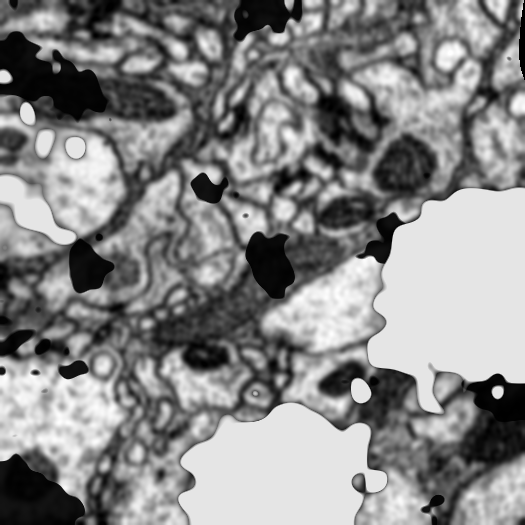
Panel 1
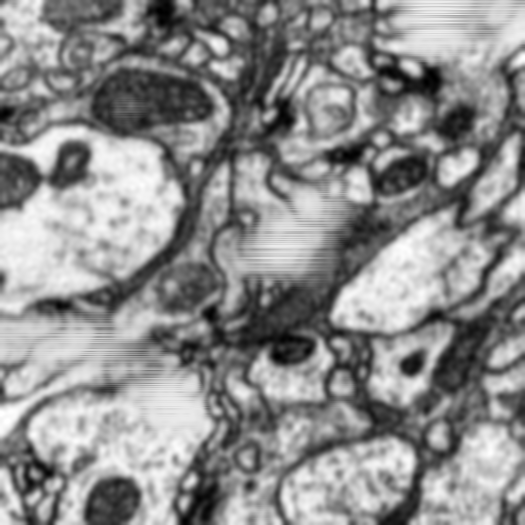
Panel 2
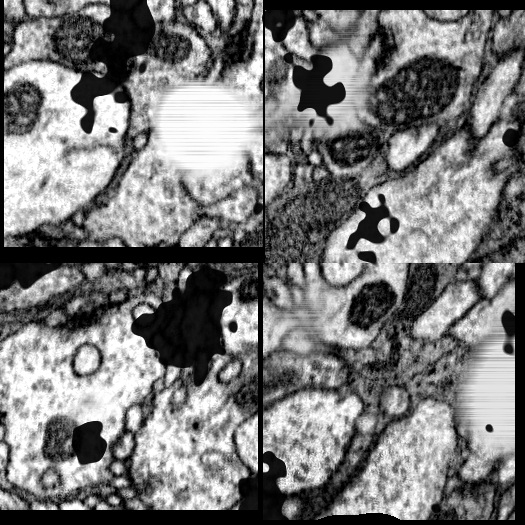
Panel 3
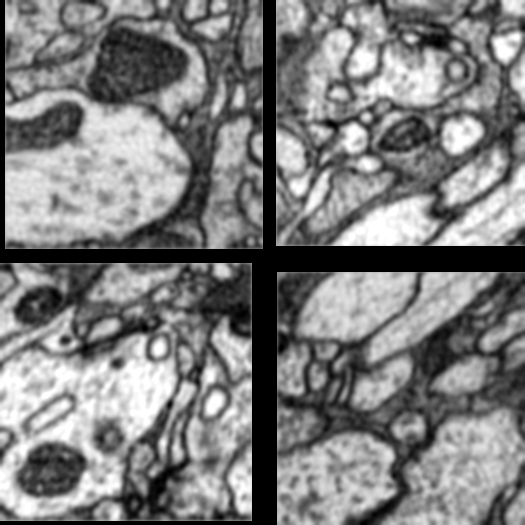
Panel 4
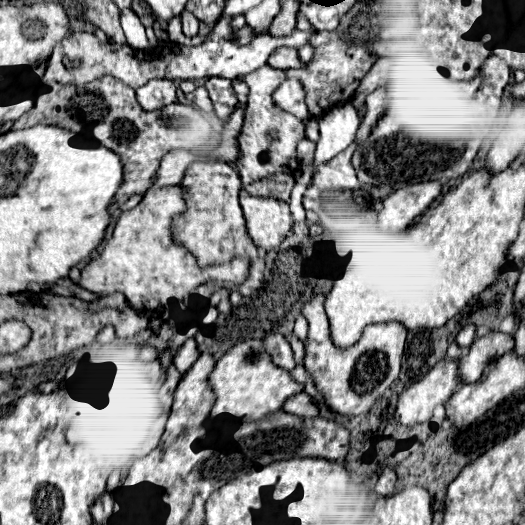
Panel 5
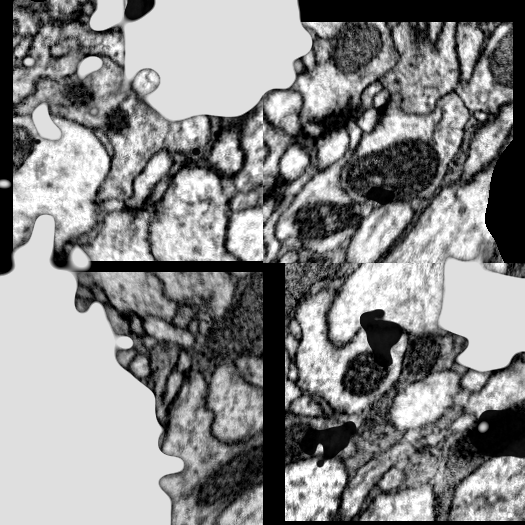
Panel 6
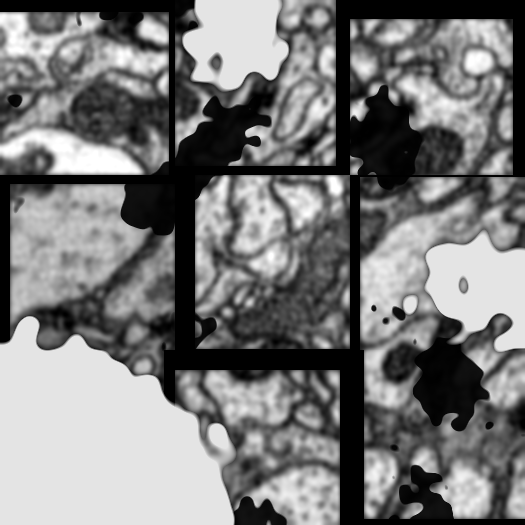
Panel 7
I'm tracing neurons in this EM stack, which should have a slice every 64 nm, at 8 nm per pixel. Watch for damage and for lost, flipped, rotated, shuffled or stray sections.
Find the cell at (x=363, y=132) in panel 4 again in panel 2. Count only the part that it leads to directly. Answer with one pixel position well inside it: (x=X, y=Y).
(x=358, y=189)

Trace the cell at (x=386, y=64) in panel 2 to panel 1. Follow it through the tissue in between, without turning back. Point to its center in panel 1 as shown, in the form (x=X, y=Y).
(x=326, y=86)

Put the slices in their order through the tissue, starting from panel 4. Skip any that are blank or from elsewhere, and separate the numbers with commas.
4, 2, 1, 7, 3, 5, 6

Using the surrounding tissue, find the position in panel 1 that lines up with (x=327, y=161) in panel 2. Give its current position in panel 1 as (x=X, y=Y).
(x=277, y=185)

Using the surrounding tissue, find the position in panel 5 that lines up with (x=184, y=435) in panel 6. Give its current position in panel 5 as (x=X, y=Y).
(x=185, y=415)

